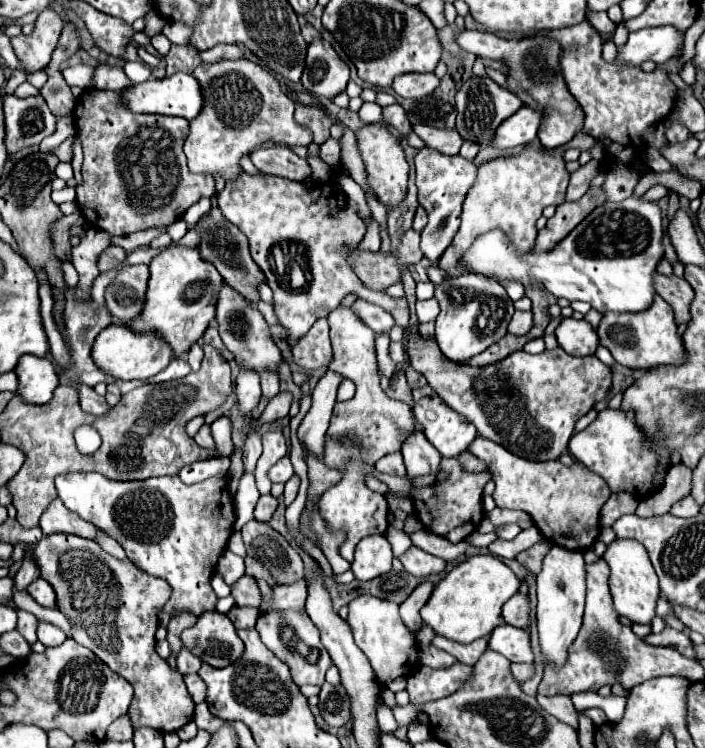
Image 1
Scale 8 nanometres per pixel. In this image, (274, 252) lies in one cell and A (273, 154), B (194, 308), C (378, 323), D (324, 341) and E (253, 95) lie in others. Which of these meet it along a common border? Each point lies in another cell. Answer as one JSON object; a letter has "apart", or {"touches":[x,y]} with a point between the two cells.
{"A":{"touches":[281,177]},"B":"apart","C":{"touches":[381,306]},"D":{"touches":[311,327]},"E":{"touches":[236,178]}}

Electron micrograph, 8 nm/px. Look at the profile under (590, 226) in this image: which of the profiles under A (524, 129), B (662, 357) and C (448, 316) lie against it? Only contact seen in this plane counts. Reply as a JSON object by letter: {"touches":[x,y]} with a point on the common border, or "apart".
{"A":"apart","B":{"touches":[632,312]},"C":{"touches":[481,274]}}

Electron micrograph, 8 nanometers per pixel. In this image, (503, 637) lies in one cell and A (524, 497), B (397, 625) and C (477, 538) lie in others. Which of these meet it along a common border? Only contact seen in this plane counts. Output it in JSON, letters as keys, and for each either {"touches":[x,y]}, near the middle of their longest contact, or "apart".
{"A":"apart","B":"apart","C":"apart"}

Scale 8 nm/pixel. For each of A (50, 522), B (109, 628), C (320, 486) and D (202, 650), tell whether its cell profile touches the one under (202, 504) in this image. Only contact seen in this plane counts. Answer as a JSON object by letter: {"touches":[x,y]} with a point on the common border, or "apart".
{"A":{"touches":[77,513]},"B":{"touches":[158,577]},"C":"apart","D":{"touches":[206,611]}}

